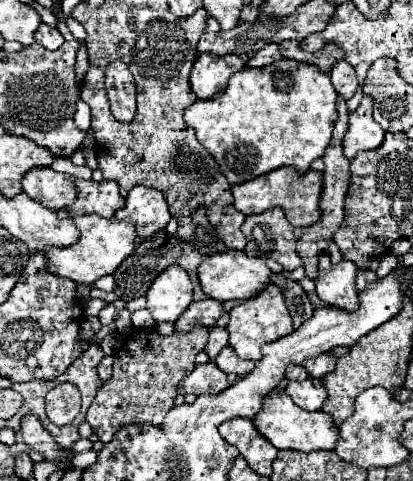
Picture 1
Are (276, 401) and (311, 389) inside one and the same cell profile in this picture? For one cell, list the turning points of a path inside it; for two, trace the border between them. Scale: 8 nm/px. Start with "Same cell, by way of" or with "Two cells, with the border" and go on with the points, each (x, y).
Two cells, with the border (285, 390), (286, 394), (296, 403), (296, 406), (310, 412), (321, 411)

